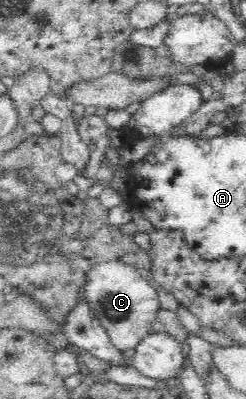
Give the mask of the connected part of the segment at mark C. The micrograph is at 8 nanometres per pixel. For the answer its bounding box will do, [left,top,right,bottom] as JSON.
[83,259,160,349]

